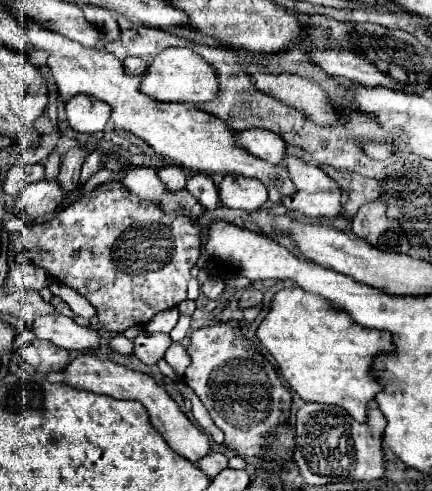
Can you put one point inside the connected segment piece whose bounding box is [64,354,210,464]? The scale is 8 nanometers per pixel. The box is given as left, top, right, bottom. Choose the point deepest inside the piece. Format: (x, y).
(101, 376)

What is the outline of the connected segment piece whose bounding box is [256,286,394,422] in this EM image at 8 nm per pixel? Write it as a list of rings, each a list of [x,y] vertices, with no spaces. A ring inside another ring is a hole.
[[[292,286],[274,296],[272,308],[256,334],[276,358],[282,376],[304,402],[340,406],[354,420],[366,422],[368,402],[384,388],[372,376],[372,362],[378,354],[394,352],[390,332],[364,328],[328,300]]]

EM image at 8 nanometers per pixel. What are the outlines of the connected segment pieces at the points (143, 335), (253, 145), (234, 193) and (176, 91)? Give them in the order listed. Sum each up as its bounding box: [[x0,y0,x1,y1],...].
[[134,330,172,366],[236,128,286,164],[218,176,268,210],[140,48,218,102]]

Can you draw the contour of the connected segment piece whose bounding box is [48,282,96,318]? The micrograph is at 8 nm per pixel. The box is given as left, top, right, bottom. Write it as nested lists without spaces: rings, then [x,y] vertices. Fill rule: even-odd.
[[[52,282],[48,288],[50,288],[50,292],[54,296],[60,296],[72,308],[72,312],[76,316],[82,316],[82,318],[94,318],[96,316],[96,308],[84,296],[74,292],[72,288],[66,288],[66,286],[58,284],[58,282]]]

